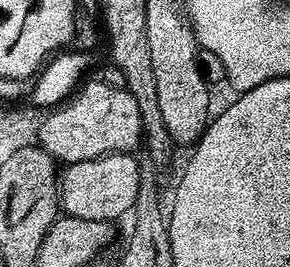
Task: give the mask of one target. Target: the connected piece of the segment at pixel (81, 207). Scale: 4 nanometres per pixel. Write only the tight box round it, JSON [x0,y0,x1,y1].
[60,153,138,222]

